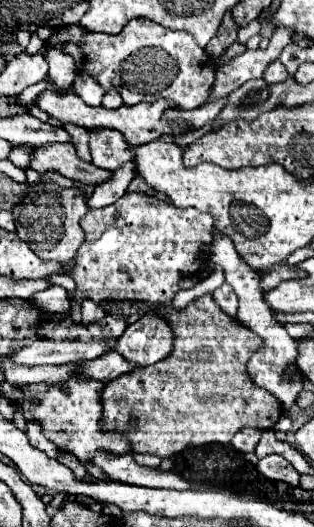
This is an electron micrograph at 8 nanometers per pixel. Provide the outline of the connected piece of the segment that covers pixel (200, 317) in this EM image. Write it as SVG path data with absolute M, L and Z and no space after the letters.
M202 295L180 311L170 305L152 305L144 301L116 301L110 305L108 313L130 317L140 309L156 311L160 317L168 321L170 329L174 331L174 349L166 359L158 361L156 365L136 367L134 371L104 383L100 391L100 403L104 409L100 421L103 431L116 431L124 435L130 441L134 453L150 453L164 459L172 457L174 453L180 453L188 445L226 445L244 427L270 429L278 423L278 419L282 417L282 403L272 393L260 389L254 381L250 381L250 375L246 373L246 363L262 347L262 339L238 321L234 321L232 317L228 317L216 305L212 295Z

